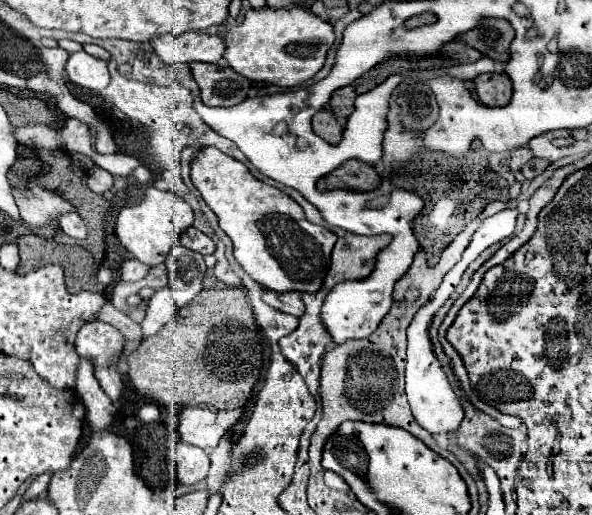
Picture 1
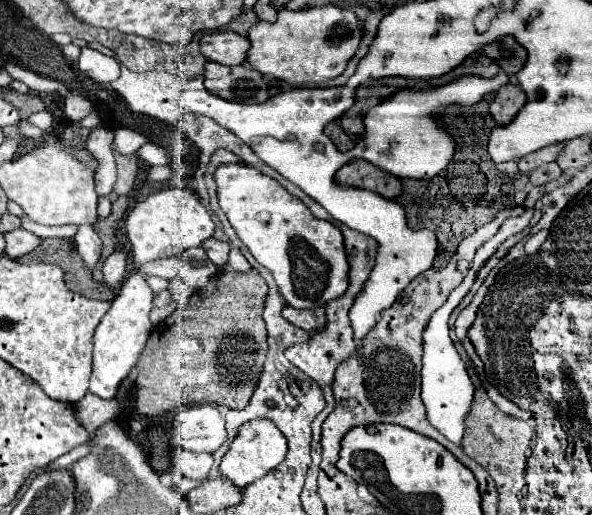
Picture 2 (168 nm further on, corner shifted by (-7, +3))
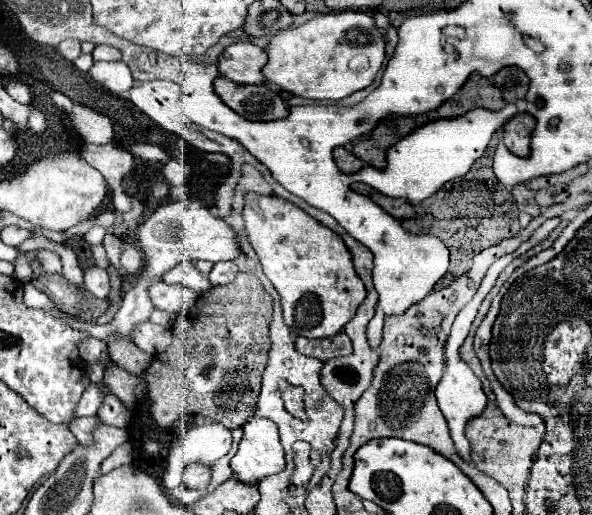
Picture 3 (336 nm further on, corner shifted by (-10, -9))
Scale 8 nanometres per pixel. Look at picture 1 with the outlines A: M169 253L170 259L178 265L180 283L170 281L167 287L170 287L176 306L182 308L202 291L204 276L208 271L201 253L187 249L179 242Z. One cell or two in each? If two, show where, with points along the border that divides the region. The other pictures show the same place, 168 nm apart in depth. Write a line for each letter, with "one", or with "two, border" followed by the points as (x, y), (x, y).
A: one

